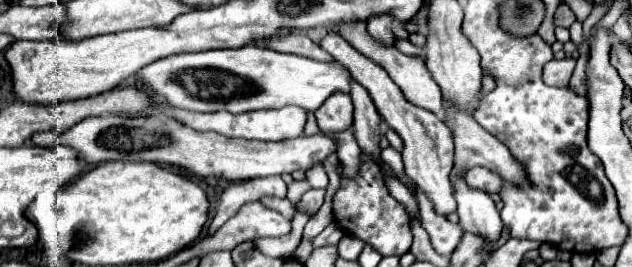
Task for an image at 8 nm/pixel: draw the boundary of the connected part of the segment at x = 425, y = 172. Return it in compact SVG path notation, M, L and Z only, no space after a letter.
M331 33L331 35L321 39L319 47L323 51L327 51L335 61L341 61L341 65L351 69L353 79L369 91L379 115L383 117L383 121L403 139L405 173L415 181L417 187L421 187L427 193L427 197L433 201L437 213L441 213L441 215L453 213L455 211L455 197L453 197L453 187L449 183L449 173L453 167L453 133L451 133L451 129L431 111L411 105L403 97L401 89L391 81L387 71L381 65L369 61L357 49L353 49L343 37Z

